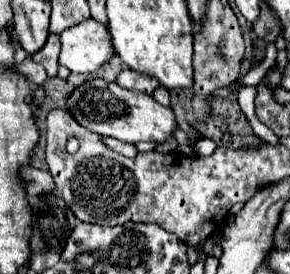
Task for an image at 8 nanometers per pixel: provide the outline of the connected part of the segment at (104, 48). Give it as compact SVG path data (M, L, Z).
M89 18L61 32L59 64L77 74L93 74L113 58L113 40L105 24Z

